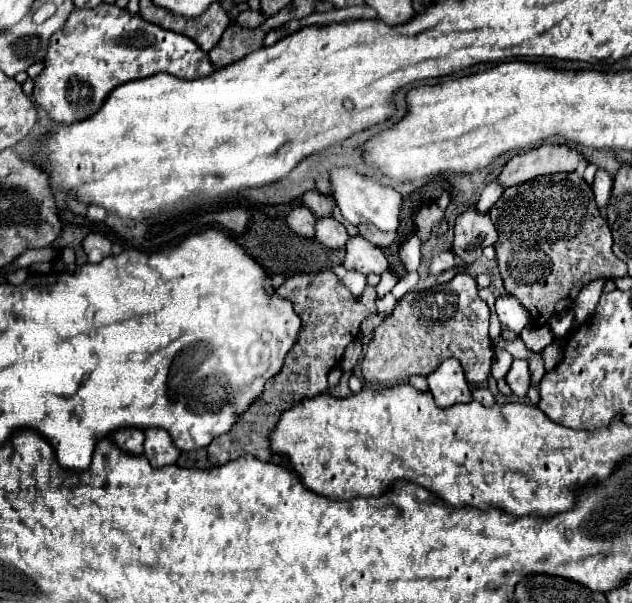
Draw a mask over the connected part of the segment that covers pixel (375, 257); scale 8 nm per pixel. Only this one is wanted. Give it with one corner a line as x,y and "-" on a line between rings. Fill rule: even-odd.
356,235
356,237
350,237
346,243
344,267
348,271
358,271
362,275
368,275
368,273
382,275
388,269
388,261
380,247
374,247
364,237

